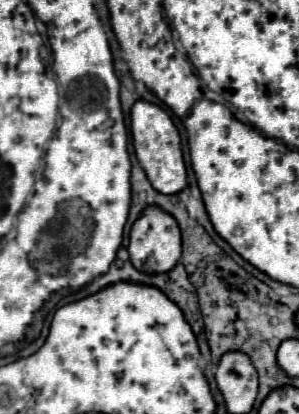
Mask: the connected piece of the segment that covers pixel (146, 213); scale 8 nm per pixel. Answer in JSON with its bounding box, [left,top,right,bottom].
[129,205,181,273]

